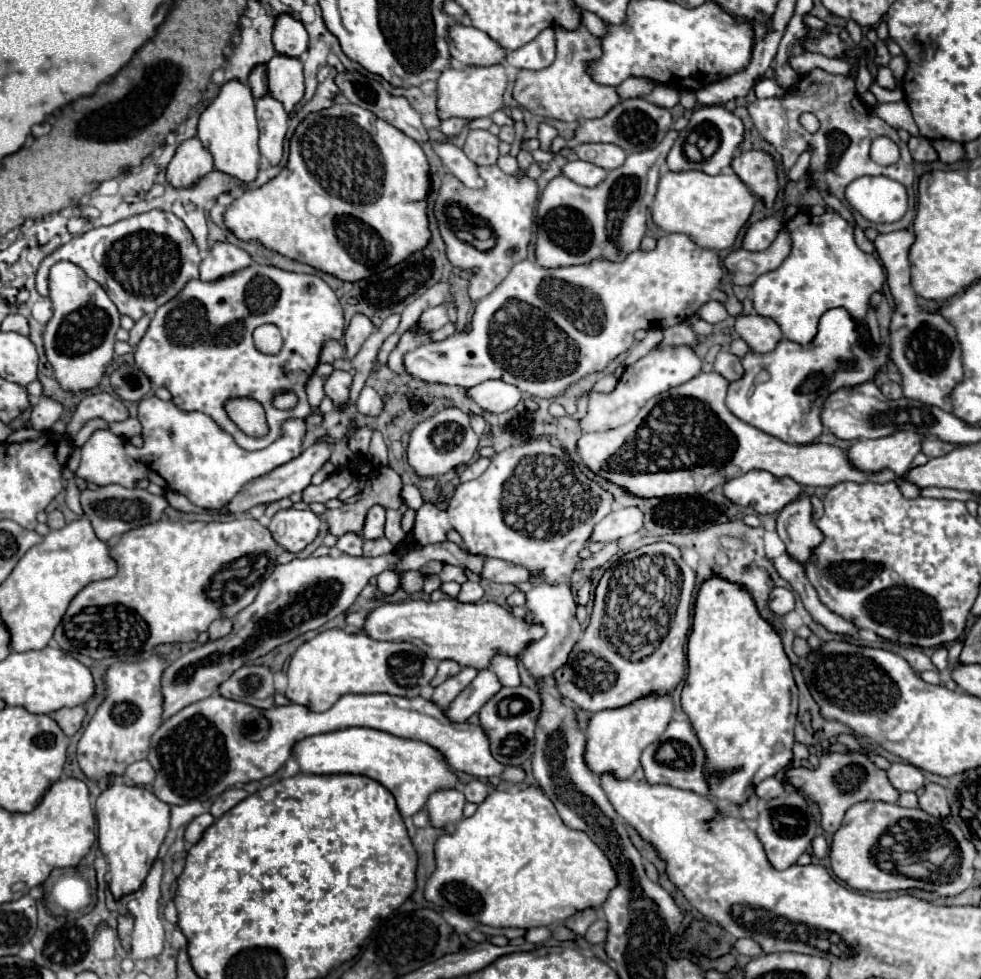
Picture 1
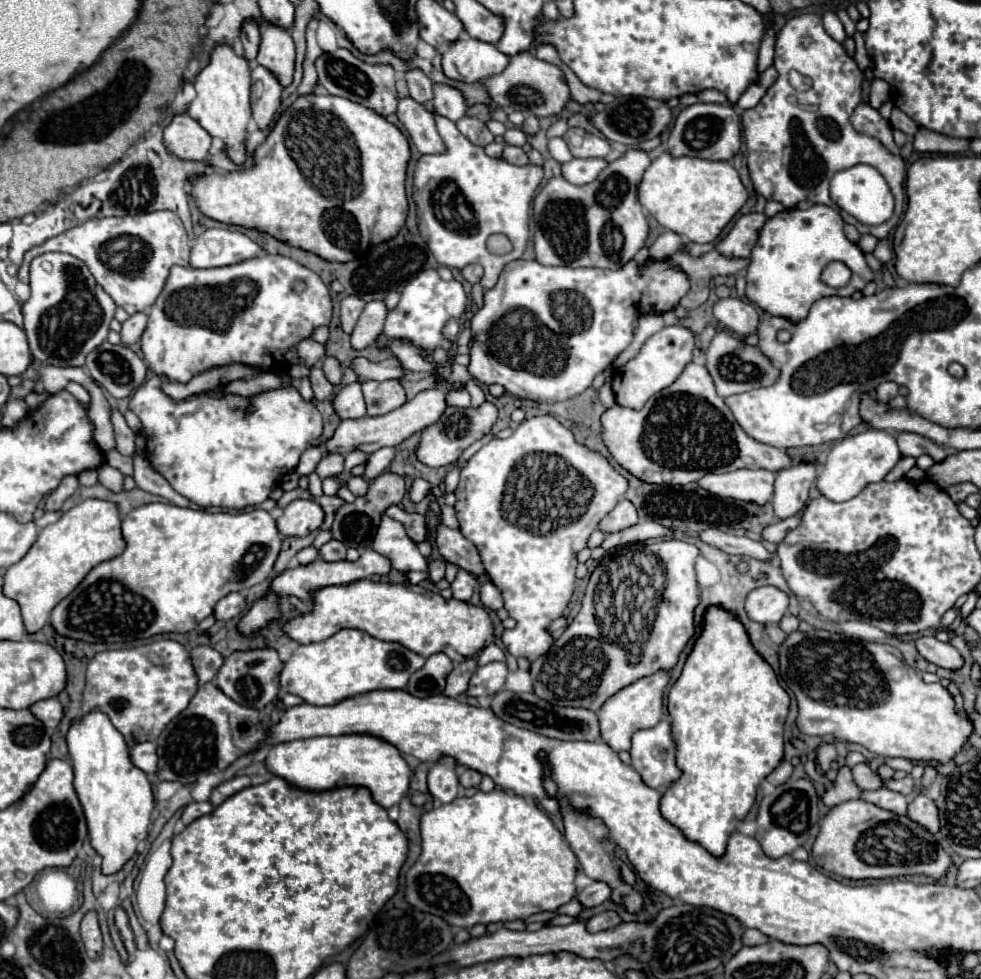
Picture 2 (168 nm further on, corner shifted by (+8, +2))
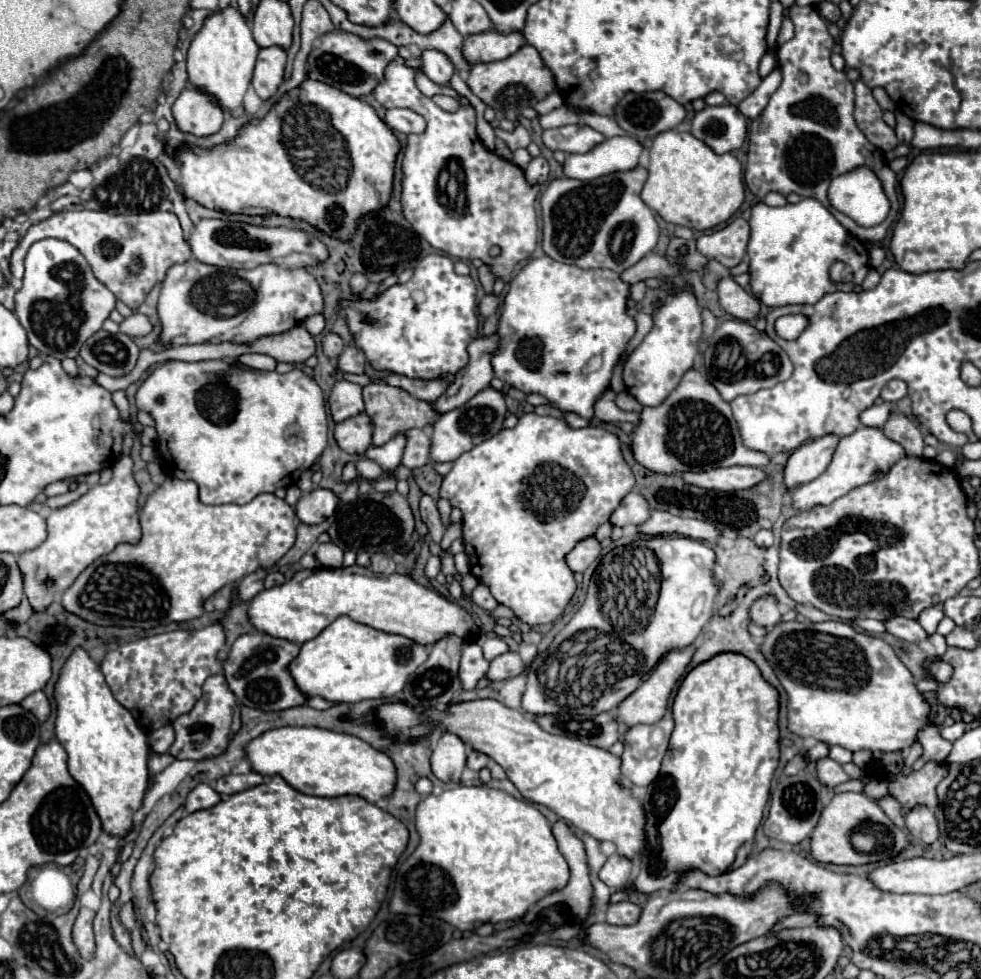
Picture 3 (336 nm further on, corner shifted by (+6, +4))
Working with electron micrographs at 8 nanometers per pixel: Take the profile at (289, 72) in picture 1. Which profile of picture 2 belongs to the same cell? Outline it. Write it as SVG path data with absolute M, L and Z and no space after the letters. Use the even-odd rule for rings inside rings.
M262 23L260 37L262 39L260 39L260 51L256 63L266 67L268 71L274 71L282 87L288 87L292 83L294 57L296 57L290 31L274 27L270 23Z

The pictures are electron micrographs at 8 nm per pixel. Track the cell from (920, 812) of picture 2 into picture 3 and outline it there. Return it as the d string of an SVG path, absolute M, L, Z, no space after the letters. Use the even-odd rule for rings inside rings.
M922 805L906 813L906 829L914 839L922 841L924 845L932 845L938 839L938 823L932 811Z

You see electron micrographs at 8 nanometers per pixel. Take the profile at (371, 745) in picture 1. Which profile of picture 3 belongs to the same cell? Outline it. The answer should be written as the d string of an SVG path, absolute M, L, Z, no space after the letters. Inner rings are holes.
M276 727L260 733L246 745L246 759L252 765L252 771L260 775L280 775L286 783L290 783L294 789L306 795L318 795L318 797L340 797L340 795L358 795L362 799L368 799L370 803L376 803L380 797L388 797L396 787L396 769L392 765L392 759L384 753L368 745L366 741L336 733L320 727Z

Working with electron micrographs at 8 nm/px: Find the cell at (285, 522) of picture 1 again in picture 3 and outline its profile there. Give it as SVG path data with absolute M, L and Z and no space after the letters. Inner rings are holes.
M316 487L314 491L300 497L296 505L296 515L302 523L314 525L328 519L334 513L336 505L338 505L338 495L334 491Z

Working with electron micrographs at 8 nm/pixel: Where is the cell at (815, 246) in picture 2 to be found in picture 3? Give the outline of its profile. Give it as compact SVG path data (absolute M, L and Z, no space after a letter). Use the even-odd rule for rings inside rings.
M802 199L798 203L786 203L784 207L768 207L766 203L756 203L750 215L750 241L748 241L748 257L750 257L750 287L752 293L768 307L782 307L792 303L816 303L824 293L832 291L850 291L854 285L860 285L870 269L868 249L862 241L852 237L842 223L816 199ZM836 261L844 261L852 267L850 283L832 283L830 281L830 265Z

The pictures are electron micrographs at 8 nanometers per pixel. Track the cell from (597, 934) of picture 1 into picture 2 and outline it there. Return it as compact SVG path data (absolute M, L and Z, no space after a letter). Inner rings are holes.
M606 911L606 913L594 915L592 919L588 919L588 921L586 921L586 929L588 929L588 931L598 933L598 931L606 931L606 929L616 927L618 923L620 923L618 913L614 913L614 911Z

